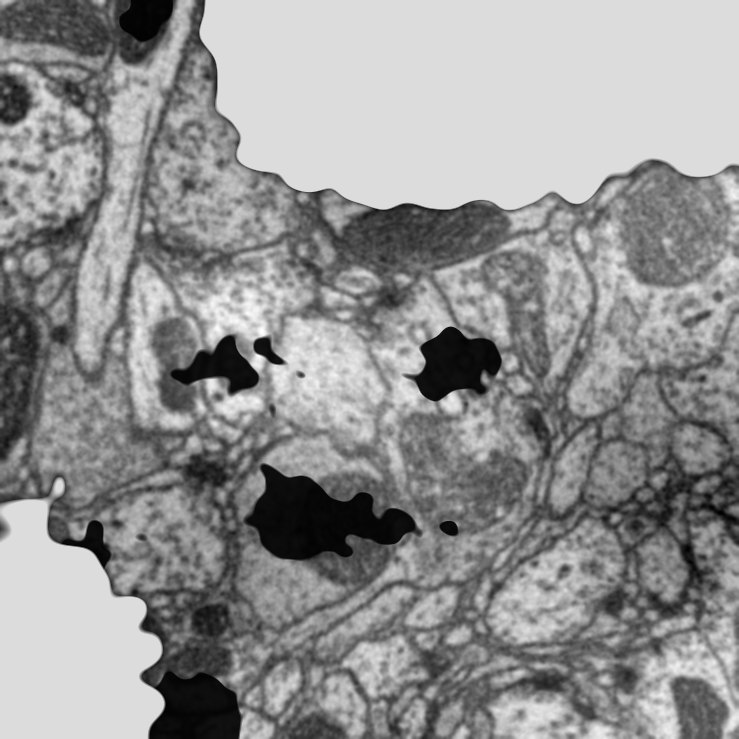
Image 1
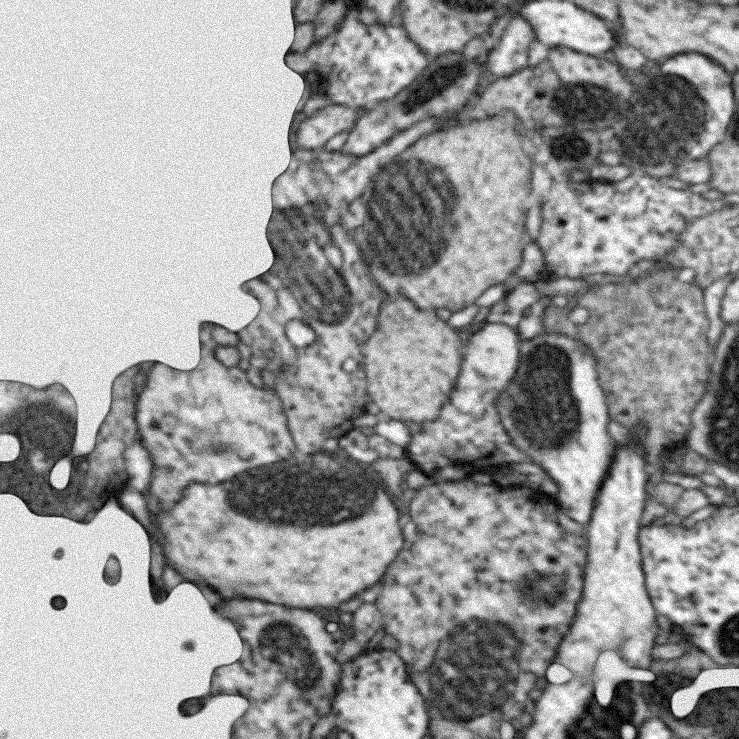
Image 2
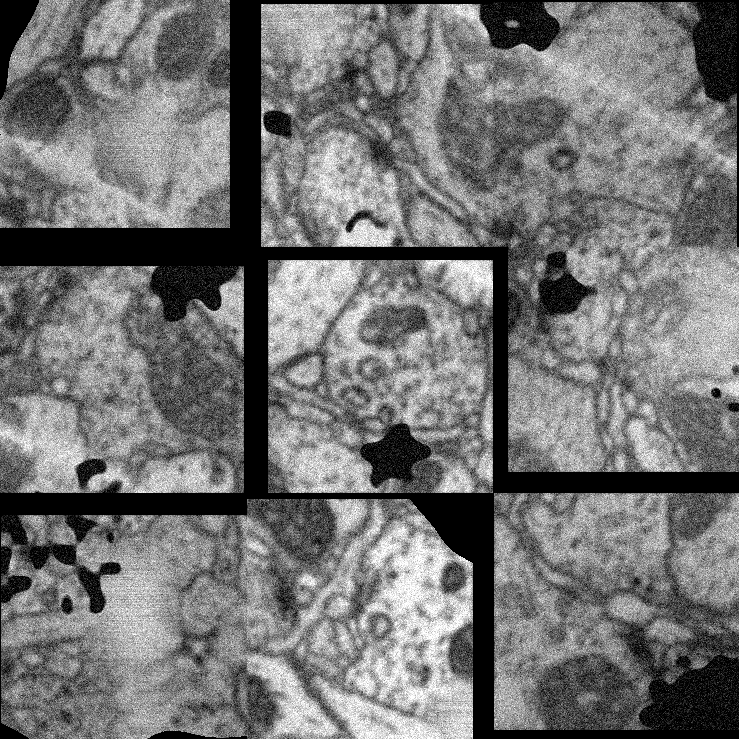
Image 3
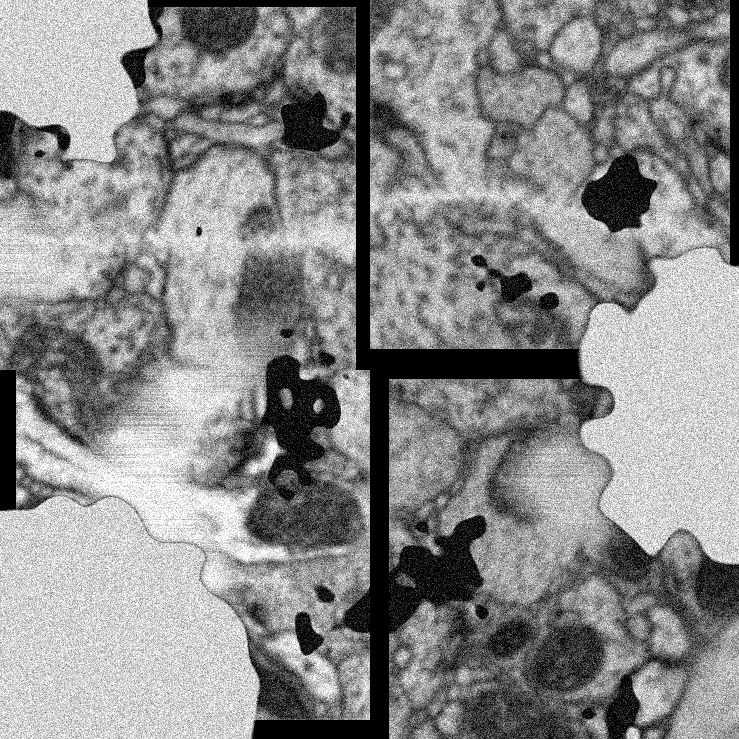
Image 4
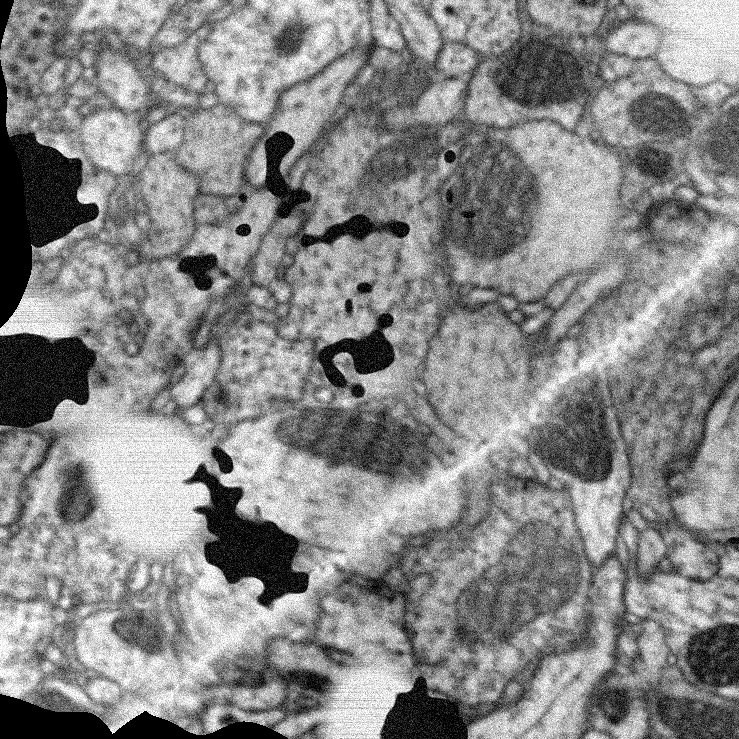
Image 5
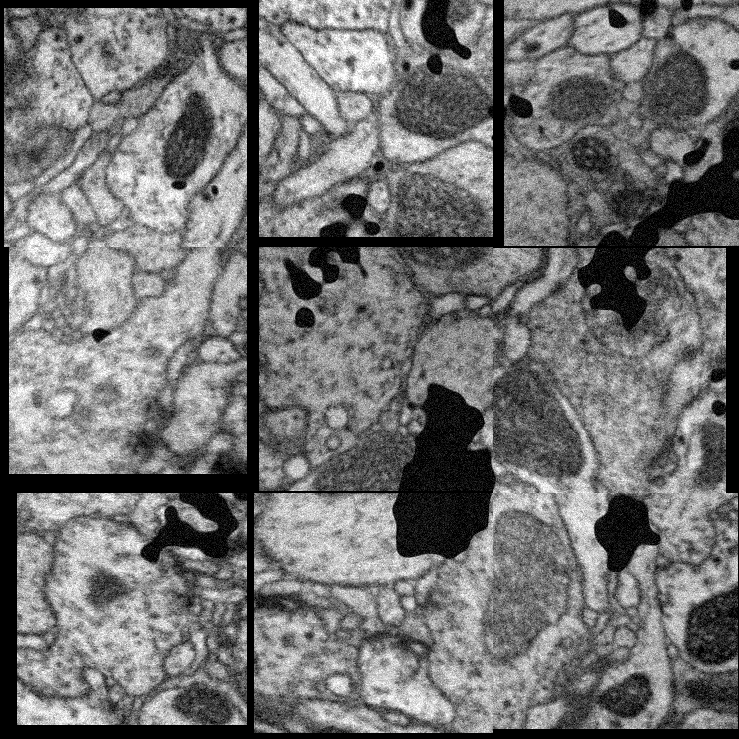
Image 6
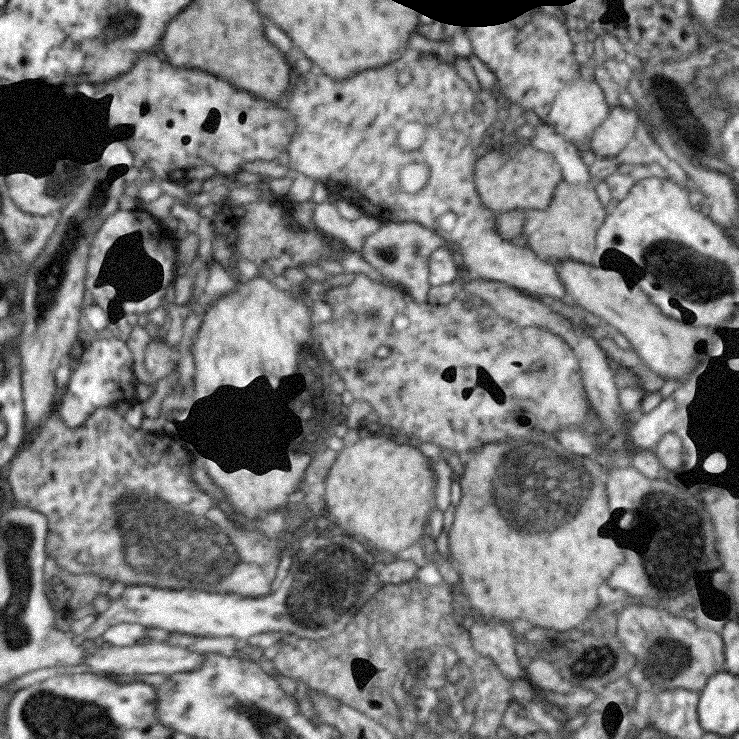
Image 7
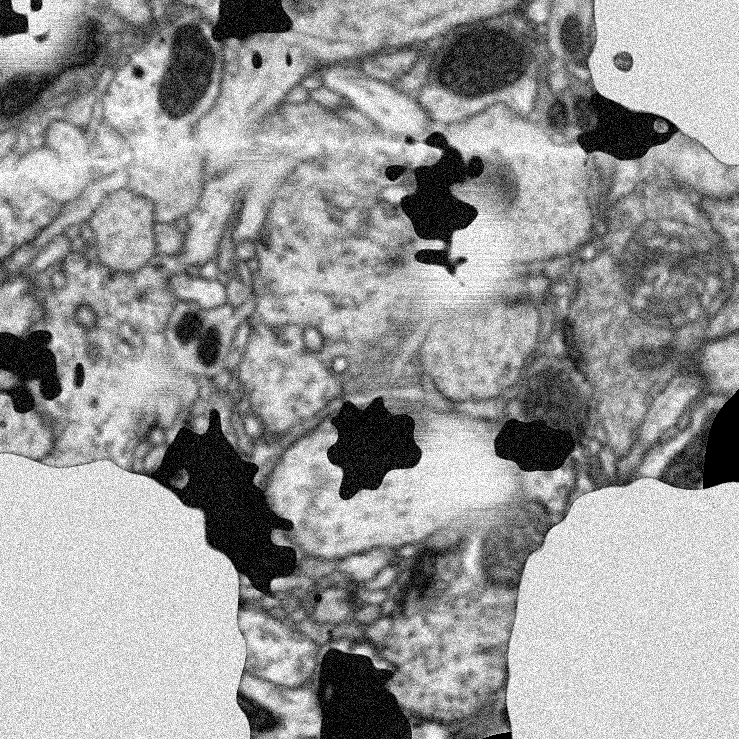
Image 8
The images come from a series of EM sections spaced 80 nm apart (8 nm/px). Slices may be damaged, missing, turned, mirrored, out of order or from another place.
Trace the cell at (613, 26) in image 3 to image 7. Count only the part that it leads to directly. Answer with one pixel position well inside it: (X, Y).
(381, 489)

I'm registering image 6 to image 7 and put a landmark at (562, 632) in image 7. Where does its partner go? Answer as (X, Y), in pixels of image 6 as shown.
(570, 189)

